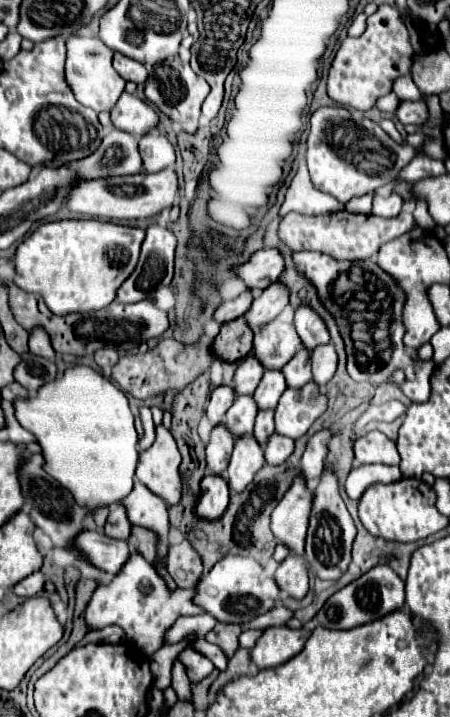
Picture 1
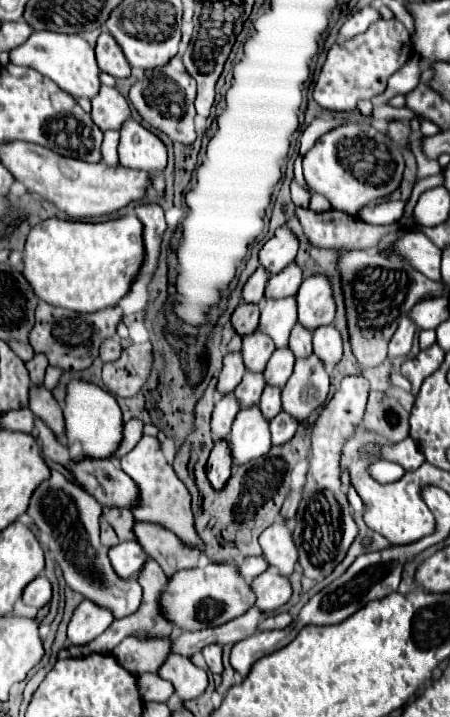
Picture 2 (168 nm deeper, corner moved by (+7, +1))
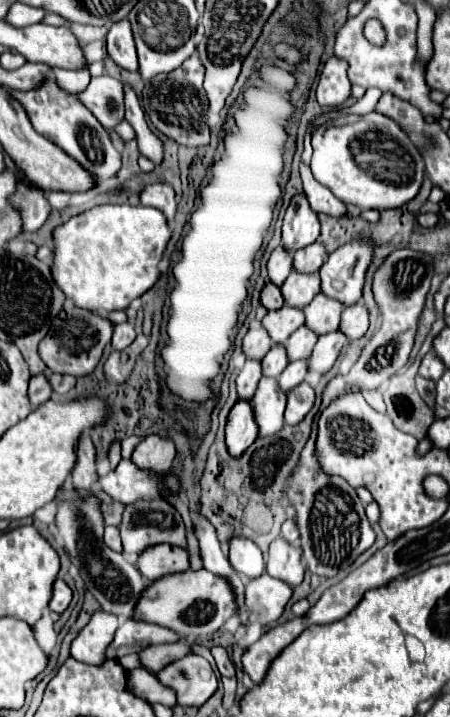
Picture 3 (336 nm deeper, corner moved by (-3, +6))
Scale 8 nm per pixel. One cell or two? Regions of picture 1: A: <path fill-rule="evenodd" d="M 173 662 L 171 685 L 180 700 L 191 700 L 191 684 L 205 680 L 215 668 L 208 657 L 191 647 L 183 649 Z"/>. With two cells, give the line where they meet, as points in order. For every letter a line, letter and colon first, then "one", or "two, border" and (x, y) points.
A: two, border (177, 660), (184, 666), (184, 671), (191, 683)

